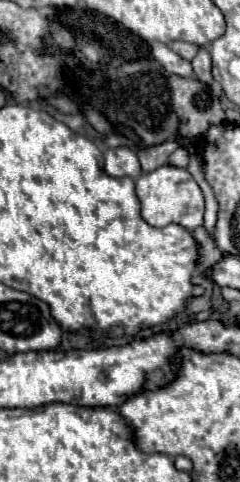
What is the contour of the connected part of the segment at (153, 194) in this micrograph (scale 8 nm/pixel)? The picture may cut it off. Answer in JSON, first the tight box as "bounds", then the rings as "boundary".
{"bounds":[137,165,205,231],"boundary":[[[163,165],[151,173],[141,175],[137,179],[137,197],[141,201],[141,217],[153,227],[165,227],[169,223],[177,223],[187,231],[195,231],[197,227],[203,225],[203,213],[205,213],[203,193],[187,169]]]}

